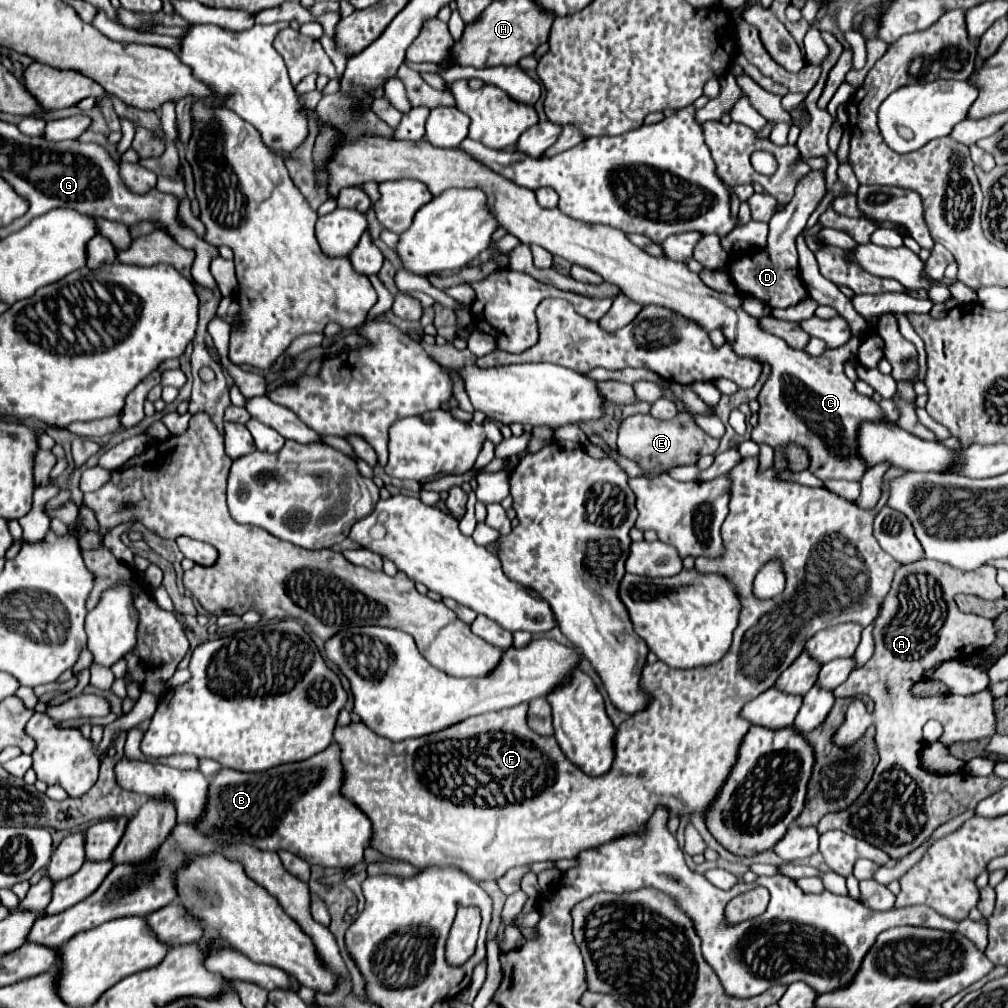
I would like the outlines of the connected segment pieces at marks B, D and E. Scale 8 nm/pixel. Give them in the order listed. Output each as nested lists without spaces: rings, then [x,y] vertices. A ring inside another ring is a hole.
[[[331,744],[327,750],[311,756],[309,760],[281,764],[281,766],[275,766],[263,772],[249,774],[249,772],[231,770],[231,768],[221,768],[209,782],[207,804],[197,822],[175,824],[169,838],[165,838],[165,842],[153,852],[153,856],[147,862],[117,864],[111,870],[111,874],[105,878],[105,882],[93,892],[93,896],[87,896],[85,900],[67,908],[65,912],[41,918],[41,922],[33,926],[29,940],[41,942],[45,946],[61,946],[67,940],[71,940],[75,934],[97,928],[103,922],[123,918],[123,916],[147,916],[153,910],[159,910],[177,900],[175,874],[179,868],[187,864],[187,858],[219,852],[221,846],[249,844],[259,850],[271,850],[271,852],[287,850],[309,864],[333,866],[333,868],[345,868],[345,866],[359,864],[363,860],[363,850],[367,848],[367,842],[371,838],[371,822],[365,818],[365,814],[357,812],[357,808],[353,808],[349,800],[339,796],[341,782],[343,782],[343,766],[339,762],[337,744]]]
[[[809,172],[795,190],[793,200],[777,214],[773,214],[769,222],[769,240],[767,246],[757,252],[755,256],[743,256],[729,264],[729,276],[733,278],[739,292],[759,298],[761,302],[769,304],[771,308],[789,308],[799,304],[807,298],[807,290],[799,280],[799,262],[797,262],[797,248],[795,238],[805,228],[805,222],[813,210],[819,206],[821,198],[825,196],[825,174]]]
[[[635,414],[621,422],[617,436],[619,454],[637,462],[641,468],[649,472],[667,470],[673,466],[696,464],[701,456],[714,455],[719,448],[719,440],[707,436],[689,414],[677,414],[671,420],[653,420],[649,414]]]

